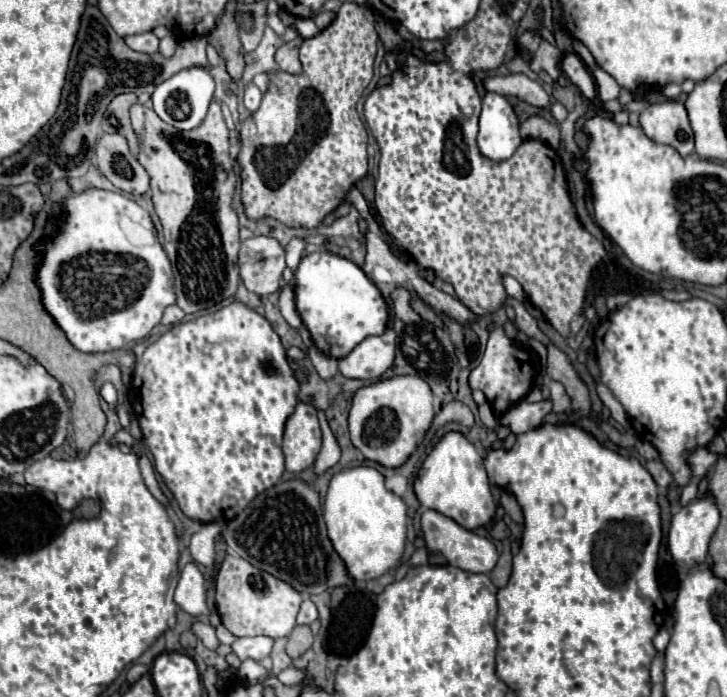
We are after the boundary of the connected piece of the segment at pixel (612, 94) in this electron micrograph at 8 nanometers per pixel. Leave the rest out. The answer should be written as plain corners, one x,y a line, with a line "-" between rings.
596,67
594,73
592,73
592,77
596,81
596,95
598,95
600,101
610,101
610,99
618,97
620,85
606,71
602,71
600,67

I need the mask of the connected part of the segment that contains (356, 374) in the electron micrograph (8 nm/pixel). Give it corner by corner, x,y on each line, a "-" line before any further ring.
386,329
378,337
366,337
350,355
338,361
340,373
348,379
378,379
394,363
396,333

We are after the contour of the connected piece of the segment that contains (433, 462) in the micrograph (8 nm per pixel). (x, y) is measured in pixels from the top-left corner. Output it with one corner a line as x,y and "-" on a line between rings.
456,431
446,433
440,439
440,443
432,449
432,453
426,457
418,471
414,491
424,507
430,507
454,519
460,527
468,531
484,527
492,521
496,513
497,503
490,491
482,457
474,449
474,445
462,433

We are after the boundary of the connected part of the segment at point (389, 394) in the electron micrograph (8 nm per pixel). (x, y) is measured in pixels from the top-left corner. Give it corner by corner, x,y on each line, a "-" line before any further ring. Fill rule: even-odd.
400,375
356,391
350,407
348,429
352,445
366,459
380,463
382,467
396,469
402,467
408,461
408,457
416,451
416,447
422,443
426,431
432,425
432,419
434,407
428,383
424,383
424,379
420,377

